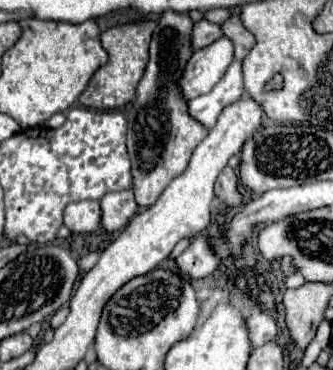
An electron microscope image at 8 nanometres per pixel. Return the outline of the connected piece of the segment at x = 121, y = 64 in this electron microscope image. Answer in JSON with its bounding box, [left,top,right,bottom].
[80,22,156,110]

